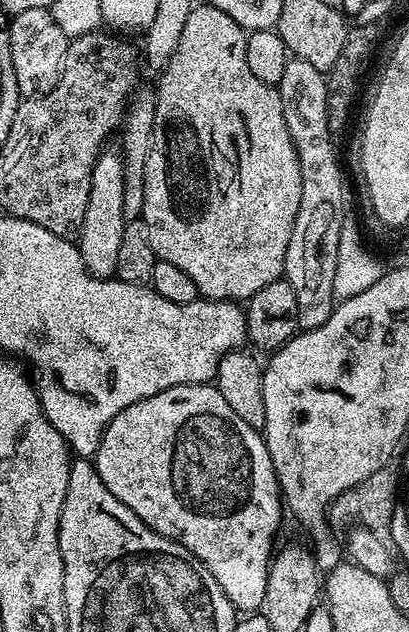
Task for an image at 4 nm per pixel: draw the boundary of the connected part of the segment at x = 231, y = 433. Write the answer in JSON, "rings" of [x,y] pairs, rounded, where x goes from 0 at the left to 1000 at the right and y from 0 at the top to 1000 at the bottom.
{"rings":[[[528,609],[408,614],[408,620],[379,620],[379,627],[301,646],[247,687],[232,736],[271,785],[301,791],[381,845],[435,858],[484,883],[526,911],[572,962],[628,968],[645,960],[658,891],[672,877],[667,850],[687,832],[687,771],[677,767],[645,691],[575,658]]]}

